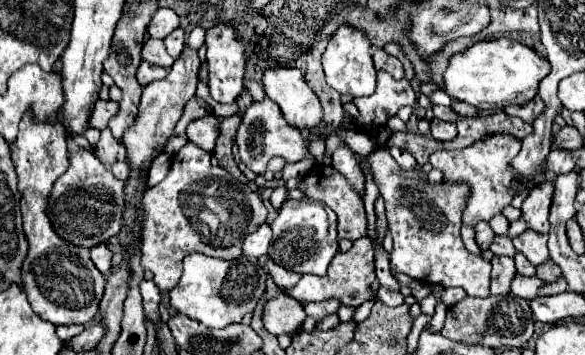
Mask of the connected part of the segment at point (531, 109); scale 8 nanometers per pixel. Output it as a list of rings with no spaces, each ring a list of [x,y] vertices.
[[[540,97],[532,99],[532,103],[526,103],[522,107],[504,107],[504,113],[506,115],[514,115],[514,117],[520,117],[522,121],[526,123],[534,123],[534,119],[540,115],[544,110],[544,101]]]

